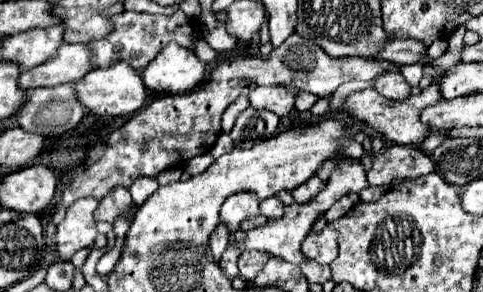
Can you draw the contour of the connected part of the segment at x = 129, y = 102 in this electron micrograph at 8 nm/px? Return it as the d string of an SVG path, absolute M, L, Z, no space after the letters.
M117 62L109 68L95 68L83 76L83 80L75 82L75 96L81 104L97 116L125 116L135 114L145 106L147 88L141 80L141 74L129 68L125 62Z

